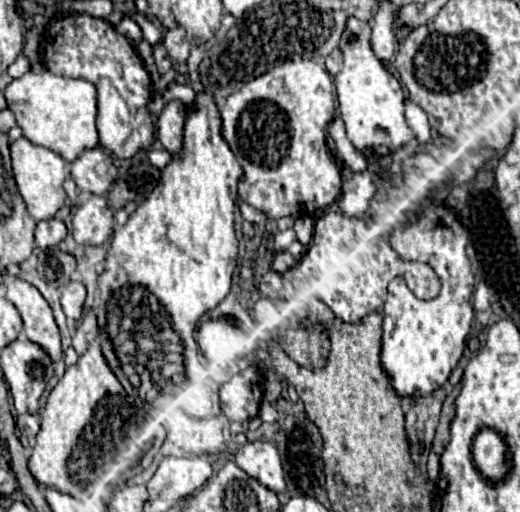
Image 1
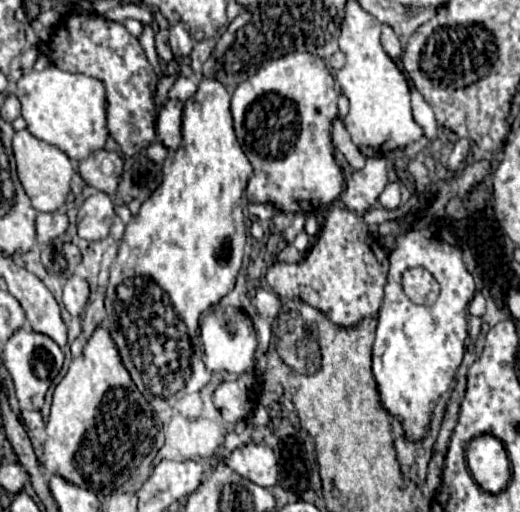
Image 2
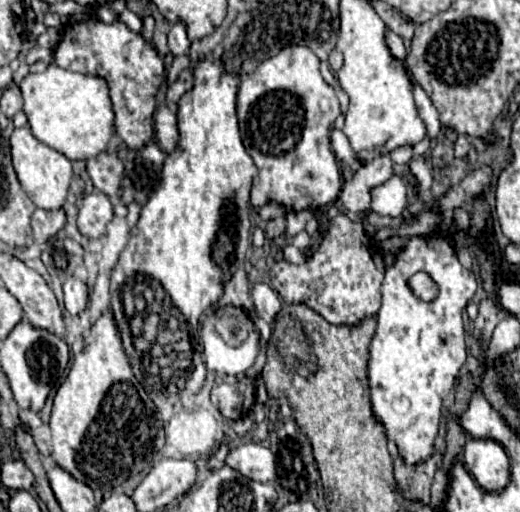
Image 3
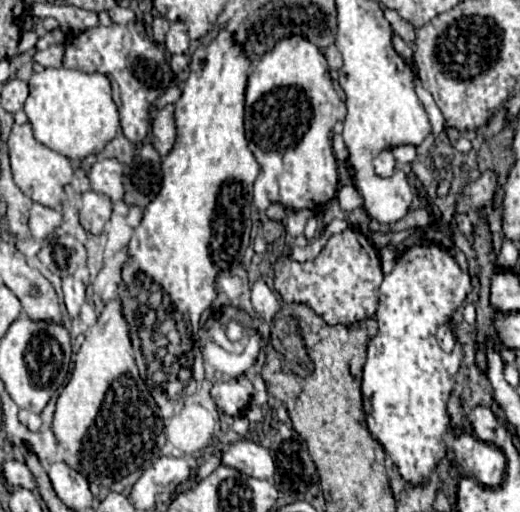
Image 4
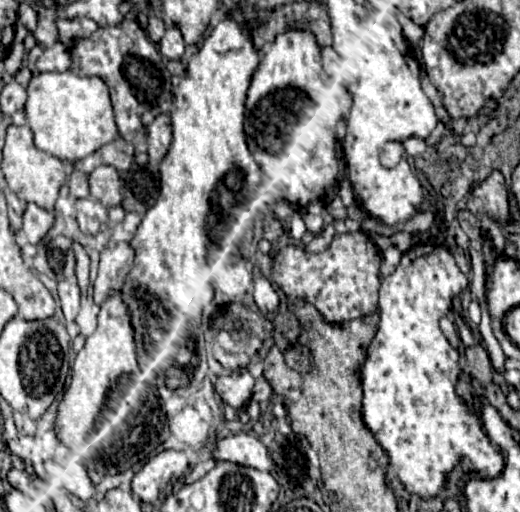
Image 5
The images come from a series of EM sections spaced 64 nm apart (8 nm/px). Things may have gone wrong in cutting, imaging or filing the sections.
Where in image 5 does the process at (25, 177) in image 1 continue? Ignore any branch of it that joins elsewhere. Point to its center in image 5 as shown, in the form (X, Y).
(35, 176)

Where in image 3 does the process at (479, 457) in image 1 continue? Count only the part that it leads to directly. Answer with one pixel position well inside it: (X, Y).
(489, 464)

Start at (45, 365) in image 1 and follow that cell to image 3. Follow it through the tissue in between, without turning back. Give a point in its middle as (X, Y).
(33, 360)

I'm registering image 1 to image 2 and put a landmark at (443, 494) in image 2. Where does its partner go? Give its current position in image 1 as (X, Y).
(447, 490)

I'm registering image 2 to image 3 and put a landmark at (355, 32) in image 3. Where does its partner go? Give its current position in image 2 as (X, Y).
(355, 32)

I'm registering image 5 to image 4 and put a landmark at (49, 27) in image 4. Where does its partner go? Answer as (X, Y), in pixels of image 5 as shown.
(45, 32)

